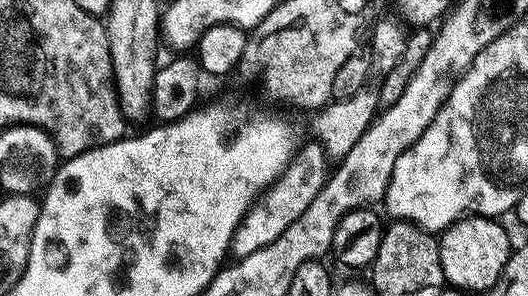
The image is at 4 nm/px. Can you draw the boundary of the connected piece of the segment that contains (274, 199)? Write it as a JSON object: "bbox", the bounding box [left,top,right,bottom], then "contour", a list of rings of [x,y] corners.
{"bbox":[231,142,329,257],"contour":[[[318,142],[304,143],[295,155],[288,168],[283,171],[278,180],[256,200],[255,205],[245,214],[245,218],[237,226],[231,239],[231,252],[236,257],[248,256],[281,238],[305,210],[309,210],[309,202],[317,198],[317,194],[327,184],[329,175],[329,157],[326,148]]]}

